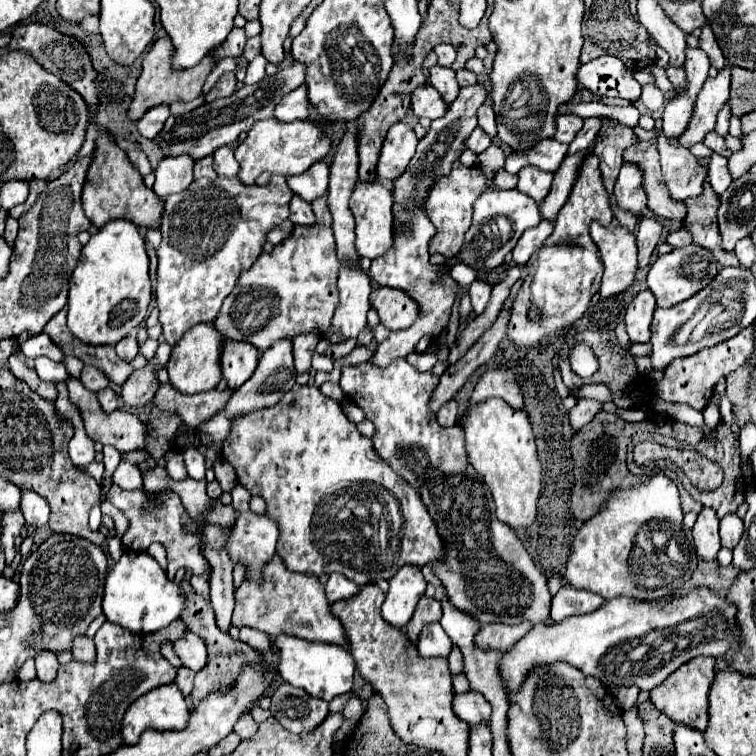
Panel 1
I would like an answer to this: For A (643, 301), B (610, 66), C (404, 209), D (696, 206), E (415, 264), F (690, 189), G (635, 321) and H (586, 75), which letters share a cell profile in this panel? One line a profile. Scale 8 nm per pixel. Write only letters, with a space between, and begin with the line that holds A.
A G
B H
C E
D
F

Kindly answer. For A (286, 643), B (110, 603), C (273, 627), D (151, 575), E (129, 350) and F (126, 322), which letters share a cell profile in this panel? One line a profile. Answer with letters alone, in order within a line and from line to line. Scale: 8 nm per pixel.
A
B D
C
E
F

